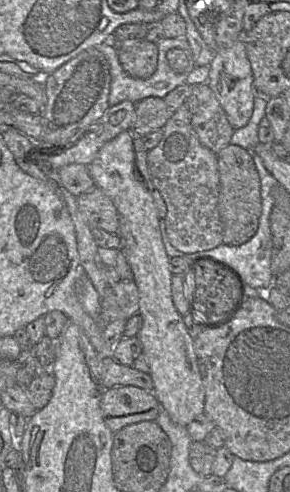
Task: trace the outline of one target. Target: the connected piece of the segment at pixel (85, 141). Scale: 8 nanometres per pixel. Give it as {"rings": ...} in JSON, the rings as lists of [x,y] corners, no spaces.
{"rings":[[[128,100],[122,101],[109,106],[98,120],[80,129],[62,148],[35,148],[35,153],[30,153],[28,157],[37,164],[49,165],[56,170],[71,163],[88,165],[106,142],[123,131],[131,131],[135,120],[135,103]]]}

